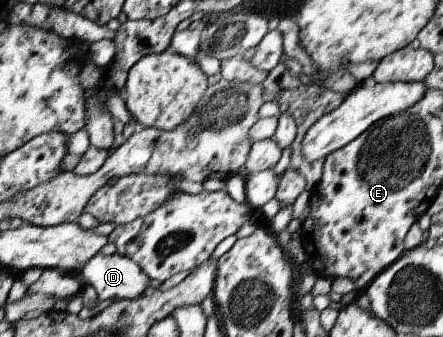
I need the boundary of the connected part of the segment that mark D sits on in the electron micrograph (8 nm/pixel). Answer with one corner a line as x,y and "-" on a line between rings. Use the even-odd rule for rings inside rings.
95,254
79,271
82,285
91,285
101,301
135,301
149,290
149,277
130,257

